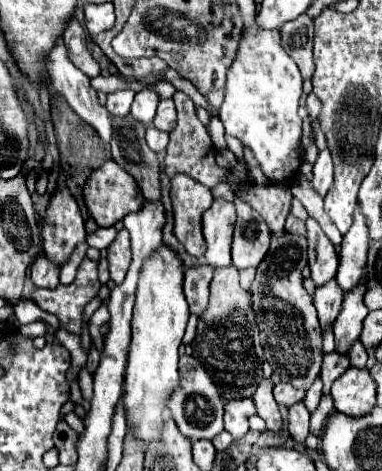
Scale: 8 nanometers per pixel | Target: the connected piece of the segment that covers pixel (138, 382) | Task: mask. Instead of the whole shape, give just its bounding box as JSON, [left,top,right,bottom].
[125,243,189,443]

